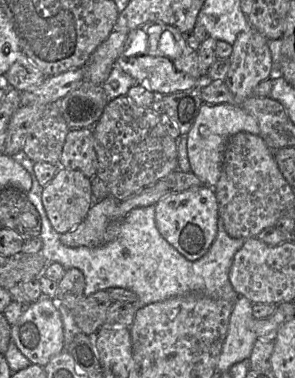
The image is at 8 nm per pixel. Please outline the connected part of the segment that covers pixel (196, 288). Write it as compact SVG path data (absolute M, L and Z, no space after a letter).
M35 174L30 176L32 185L27 197L41 218L40 253L50 262L61 264L66 270L79 269L85 278L85 296L100 290L124 288L137 295L141 307L187 294L200 294L213 299L237 299L238 294L229 280L229 271L235 253L246 239L229 236L220 216L216 238L206 254L195 261L186 259L160 234L155 222L154 205L132 209L120 223L117 237L104 245L68 247L61 242L60 233L54 230L49 221L42 202L43 187Z

